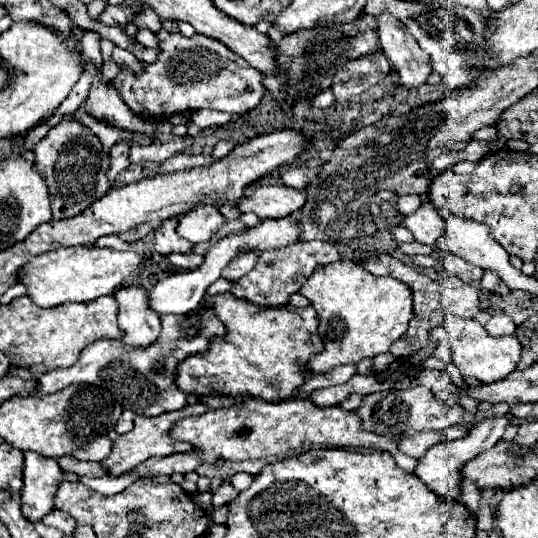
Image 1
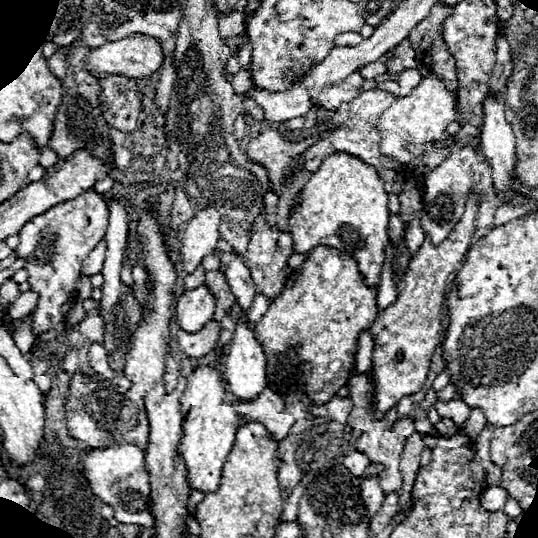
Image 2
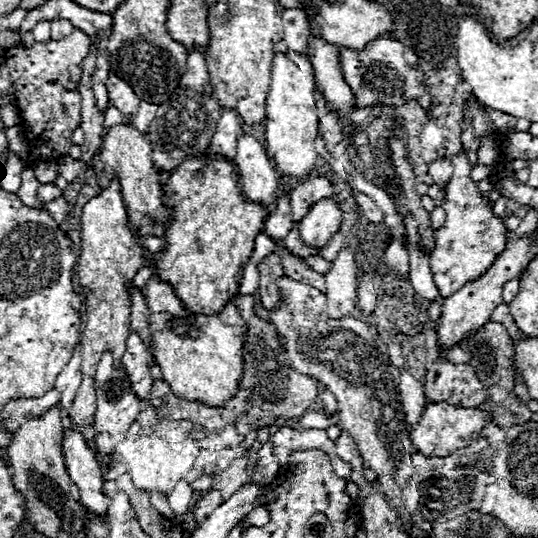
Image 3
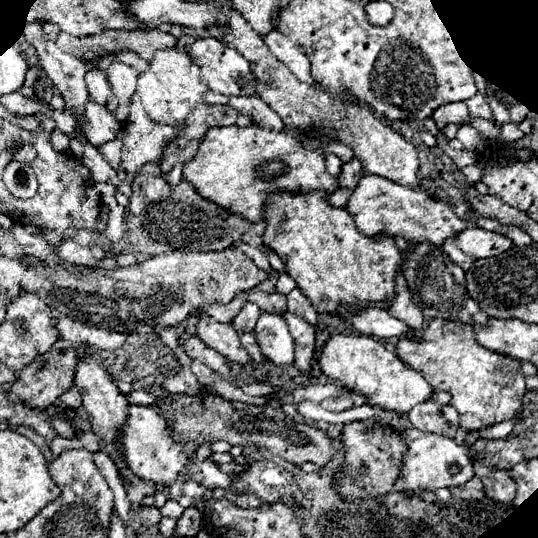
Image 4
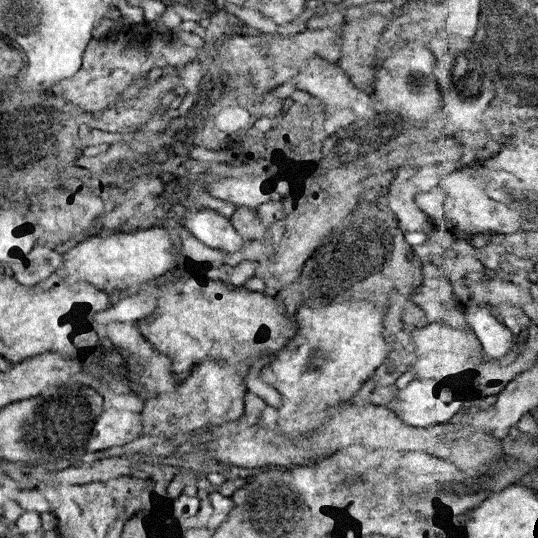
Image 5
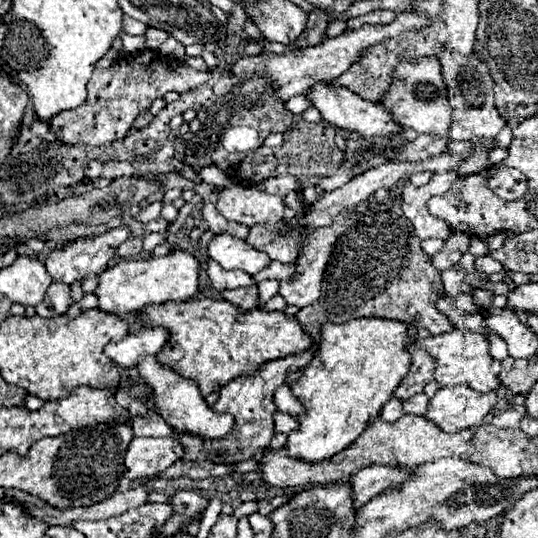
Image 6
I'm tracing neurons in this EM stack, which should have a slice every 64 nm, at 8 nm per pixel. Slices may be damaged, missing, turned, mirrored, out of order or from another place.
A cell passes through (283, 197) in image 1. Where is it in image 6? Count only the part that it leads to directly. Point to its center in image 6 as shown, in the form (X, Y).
(244, 206)

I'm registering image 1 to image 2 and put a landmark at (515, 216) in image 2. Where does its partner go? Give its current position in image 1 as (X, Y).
(421, 479)

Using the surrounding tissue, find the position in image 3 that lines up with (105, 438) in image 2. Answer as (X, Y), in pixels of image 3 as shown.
(386, 54)

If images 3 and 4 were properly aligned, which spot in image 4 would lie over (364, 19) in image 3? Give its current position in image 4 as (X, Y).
(413, 487)

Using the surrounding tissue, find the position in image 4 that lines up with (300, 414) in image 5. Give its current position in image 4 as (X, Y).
(322, 136)

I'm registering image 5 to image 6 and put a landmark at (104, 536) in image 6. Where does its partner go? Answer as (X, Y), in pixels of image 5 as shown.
(67, 504)

